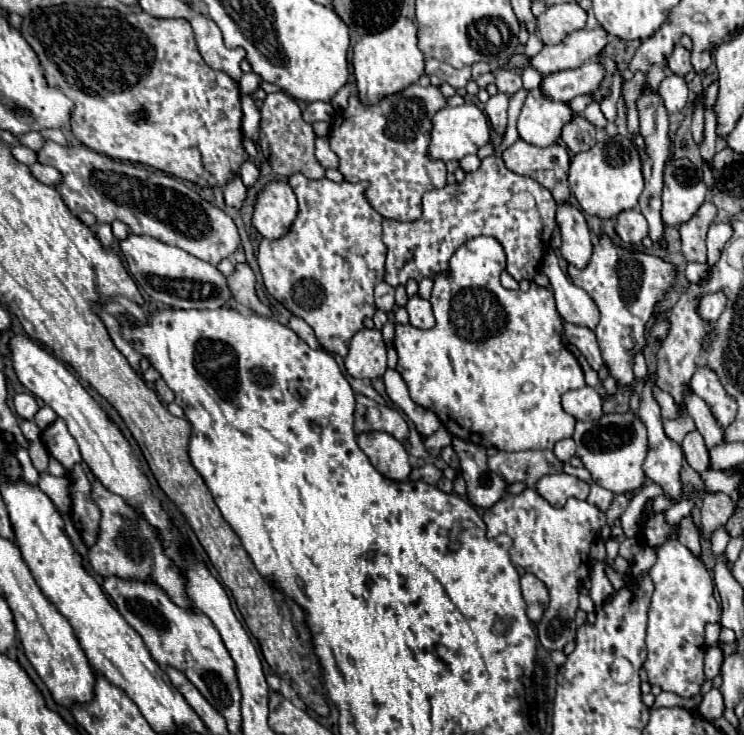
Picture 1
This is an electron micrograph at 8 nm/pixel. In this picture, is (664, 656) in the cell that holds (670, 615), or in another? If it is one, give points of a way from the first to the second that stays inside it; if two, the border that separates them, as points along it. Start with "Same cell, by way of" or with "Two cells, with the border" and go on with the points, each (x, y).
Same cell, by way of (669, 636)

